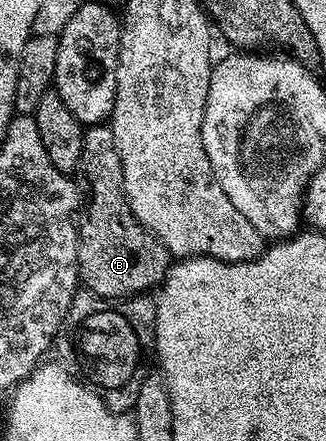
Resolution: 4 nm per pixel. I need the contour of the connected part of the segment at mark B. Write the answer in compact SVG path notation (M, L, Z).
M94 124L85 128L83 154L75 173L75 183L79 193L79 219L77 220L77 275L94 296L104 296L114 302L138 294L148 293L148 288L156 289L165 279L171 267L171 254L149 229L135 218L125 197L122 186L123 170L121 159L115 146L112 127Z

